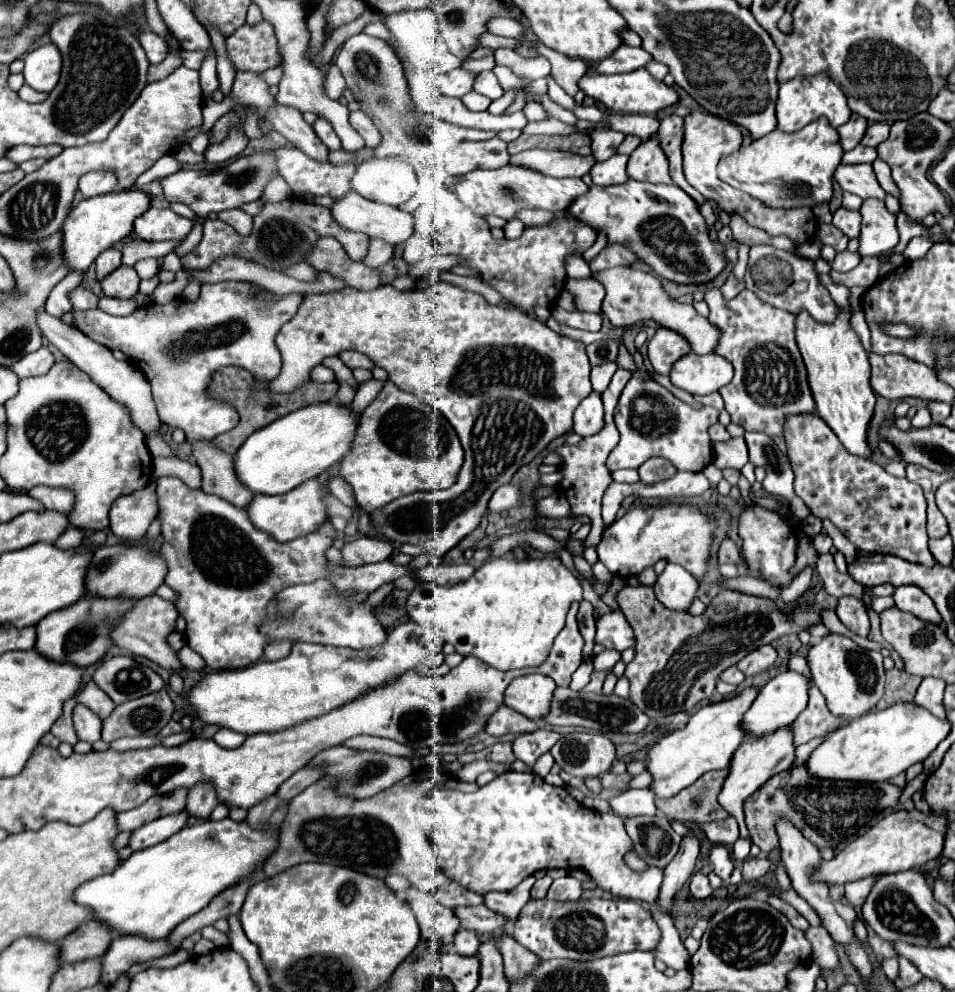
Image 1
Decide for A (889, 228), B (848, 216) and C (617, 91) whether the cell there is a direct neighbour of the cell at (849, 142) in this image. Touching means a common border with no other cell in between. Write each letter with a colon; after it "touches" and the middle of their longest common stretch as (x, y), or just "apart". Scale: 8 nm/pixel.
A: apart
B: apart
C: apart

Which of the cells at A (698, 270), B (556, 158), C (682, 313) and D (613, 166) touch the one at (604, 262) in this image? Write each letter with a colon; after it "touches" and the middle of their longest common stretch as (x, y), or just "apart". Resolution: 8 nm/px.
A: touches (626, 247)
B: apart
C: touches (613, 267)
D: apart

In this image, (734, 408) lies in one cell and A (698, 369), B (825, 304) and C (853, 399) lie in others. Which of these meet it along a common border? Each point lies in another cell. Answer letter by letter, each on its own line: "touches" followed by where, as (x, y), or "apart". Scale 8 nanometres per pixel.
A: touches (731, 366)
B: touches (768, 302)
C: touches (804, 365)

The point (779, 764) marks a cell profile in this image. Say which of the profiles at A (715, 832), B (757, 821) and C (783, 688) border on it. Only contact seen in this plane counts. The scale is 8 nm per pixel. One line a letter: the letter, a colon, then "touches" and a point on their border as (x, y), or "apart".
A: touches (737, 824)
B: touches (752, 794)
C: touches (768, 733)

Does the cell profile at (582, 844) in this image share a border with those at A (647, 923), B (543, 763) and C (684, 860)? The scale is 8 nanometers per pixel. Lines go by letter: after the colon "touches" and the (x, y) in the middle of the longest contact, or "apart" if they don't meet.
A: touches (658, 927)
B: touches (536, 774)
C: touches (657, 895)

